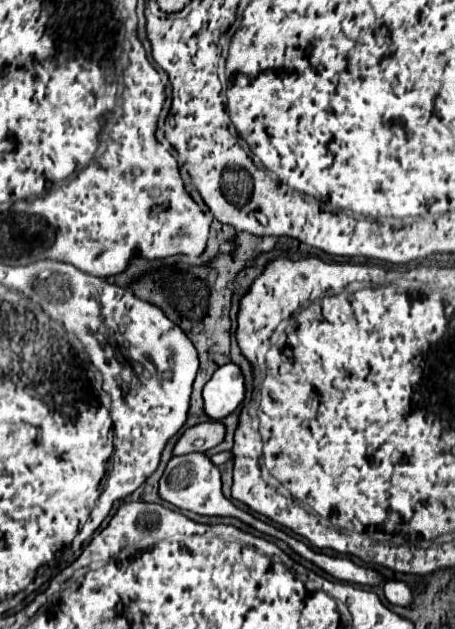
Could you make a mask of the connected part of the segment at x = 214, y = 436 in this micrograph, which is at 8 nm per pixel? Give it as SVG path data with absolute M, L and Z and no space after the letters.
M203 422L193 428L187 428L173 448L173 456L183 456L191 452L207 452L217 446L225 436L225 426L221 422Z

